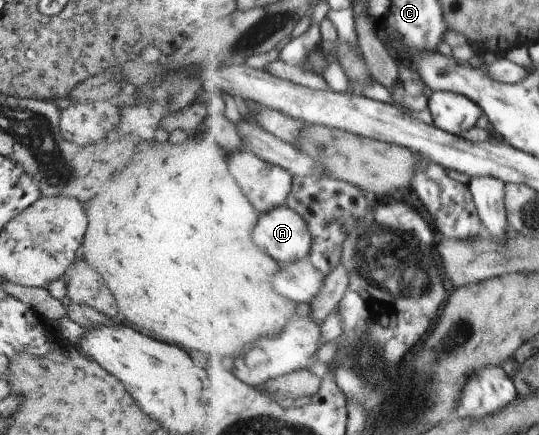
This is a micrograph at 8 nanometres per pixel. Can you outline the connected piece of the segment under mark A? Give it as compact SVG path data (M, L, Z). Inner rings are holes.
M286 205L261 213L253 238L266 254L284 265L310 258L314 249L307 222Z

